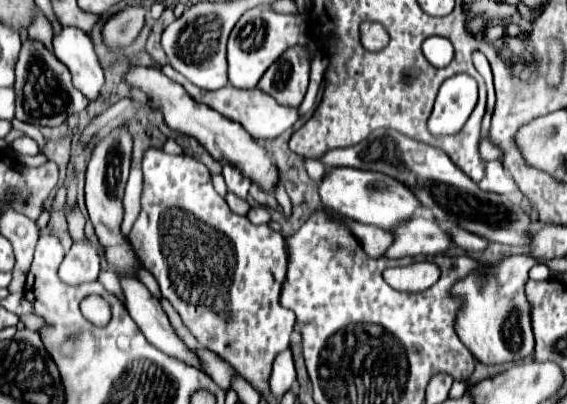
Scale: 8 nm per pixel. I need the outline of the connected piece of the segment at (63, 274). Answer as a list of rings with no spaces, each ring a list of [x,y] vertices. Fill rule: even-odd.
[[[85,237],[83,241],[75,241],[67,251],[63,265],[59,267],[59,277],[67,285],[79,285],[87,281],[95,281],[101,269],[101,257],[97,247]]]

